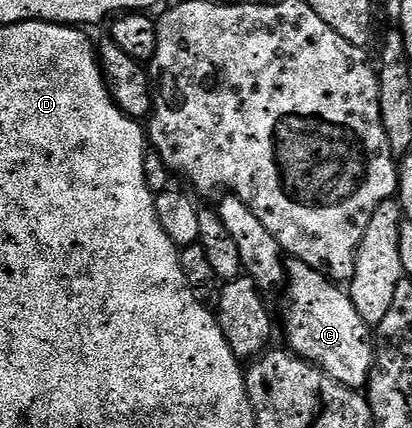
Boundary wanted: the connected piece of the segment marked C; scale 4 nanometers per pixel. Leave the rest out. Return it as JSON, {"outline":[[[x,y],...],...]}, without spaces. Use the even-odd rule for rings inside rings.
{"outline":[[[289,259],[286,264],[288,309],[284,312],[287,347],[297,356],[321,368],[330,378],[347,388],[363,389],[376,362],[374,332],[354,310],[354,302],[339,283],[333,282],[306,262]]]}

